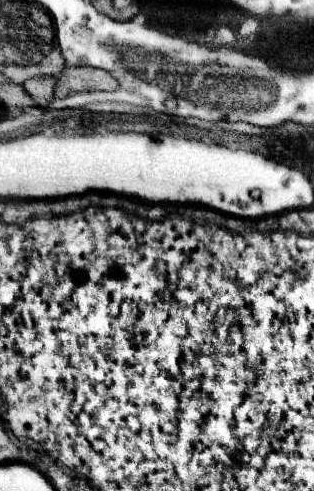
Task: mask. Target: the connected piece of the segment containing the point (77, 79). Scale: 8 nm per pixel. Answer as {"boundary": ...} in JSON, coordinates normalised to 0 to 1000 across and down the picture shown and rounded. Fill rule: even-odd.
{"boundary":[[[210,136],[185,157],[178,169],[178,189],[172,198],[217,198],[248,185],[369,185],[376,165],[325,141],[293,141],[293,136]]]}

